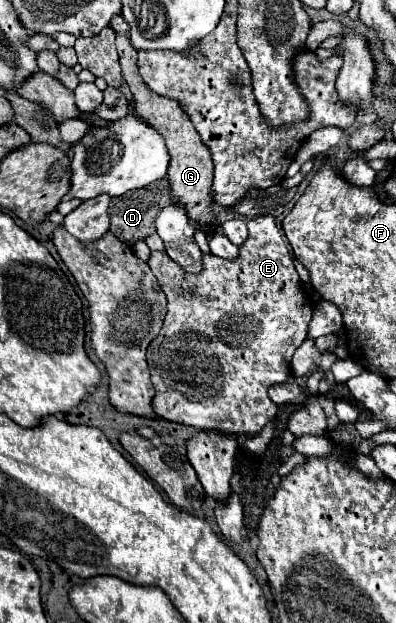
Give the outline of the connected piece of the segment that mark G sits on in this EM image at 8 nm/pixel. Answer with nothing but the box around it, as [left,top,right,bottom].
[116,34,218,232]

